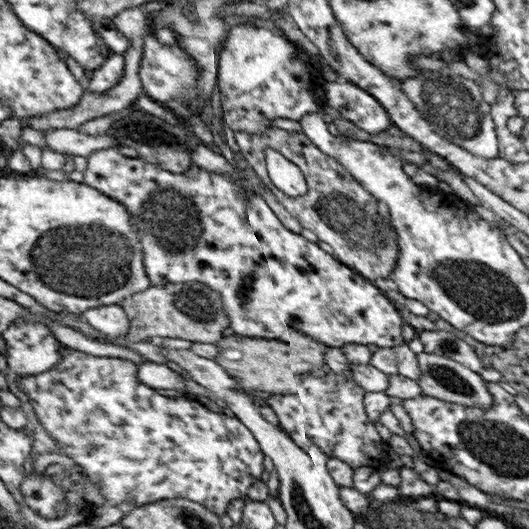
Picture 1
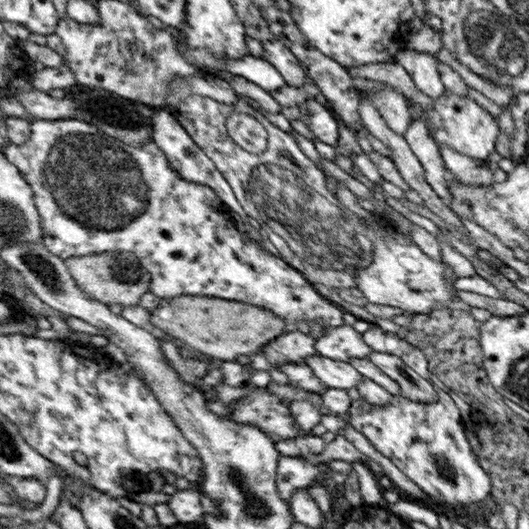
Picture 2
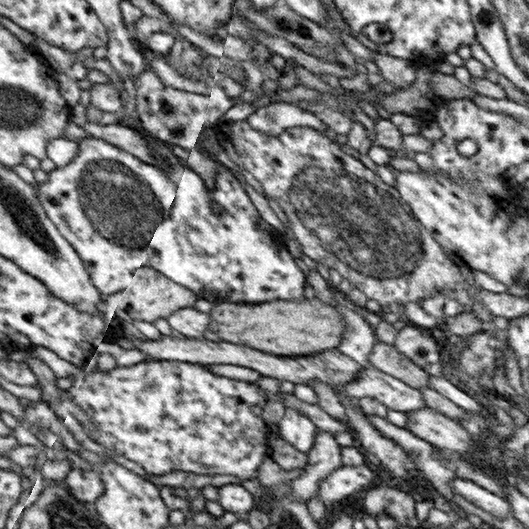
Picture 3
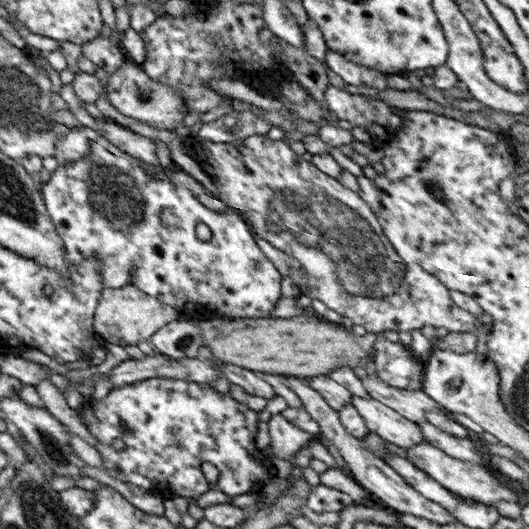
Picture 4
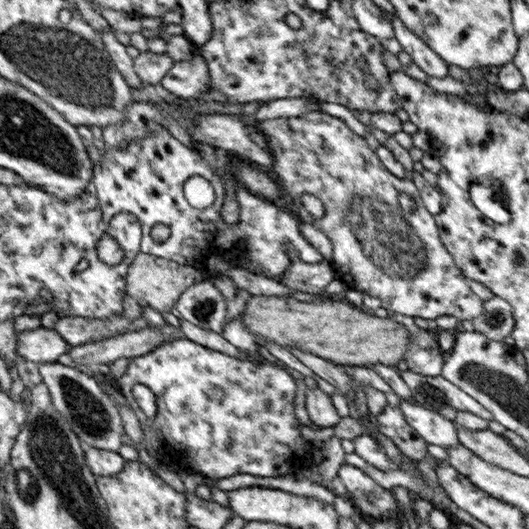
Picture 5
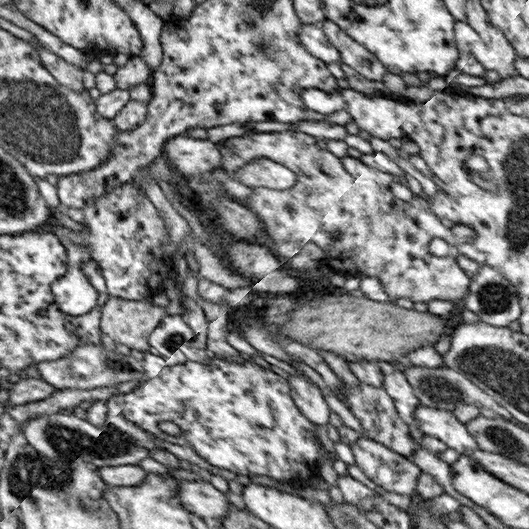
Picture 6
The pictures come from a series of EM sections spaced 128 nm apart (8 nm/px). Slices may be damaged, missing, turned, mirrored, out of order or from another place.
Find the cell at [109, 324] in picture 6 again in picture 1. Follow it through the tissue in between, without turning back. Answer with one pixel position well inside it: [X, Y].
[187, 311]

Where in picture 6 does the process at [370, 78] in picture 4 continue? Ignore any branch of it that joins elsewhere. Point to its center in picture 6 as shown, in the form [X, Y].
[353, 55]

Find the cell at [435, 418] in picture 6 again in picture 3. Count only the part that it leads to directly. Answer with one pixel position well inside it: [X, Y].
[399, 397]

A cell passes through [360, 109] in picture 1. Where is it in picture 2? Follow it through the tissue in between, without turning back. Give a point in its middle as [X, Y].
[315, 114]

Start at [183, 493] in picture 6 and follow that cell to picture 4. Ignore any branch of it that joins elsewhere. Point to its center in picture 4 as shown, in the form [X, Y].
[287, 505]

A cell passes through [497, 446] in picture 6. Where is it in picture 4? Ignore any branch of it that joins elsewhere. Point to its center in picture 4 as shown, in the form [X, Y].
[462, 450]

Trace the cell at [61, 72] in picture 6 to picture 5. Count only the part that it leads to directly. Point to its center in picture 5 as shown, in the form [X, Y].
[122, 61]

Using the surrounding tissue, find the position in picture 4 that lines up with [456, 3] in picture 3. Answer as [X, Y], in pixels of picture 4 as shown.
[426, 18]

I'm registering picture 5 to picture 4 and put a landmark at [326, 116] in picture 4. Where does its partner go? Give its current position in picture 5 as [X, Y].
[394, 107]

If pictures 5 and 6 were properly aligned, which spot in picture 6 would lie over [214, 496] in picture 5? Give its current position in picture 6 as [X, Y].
[230, 491]

